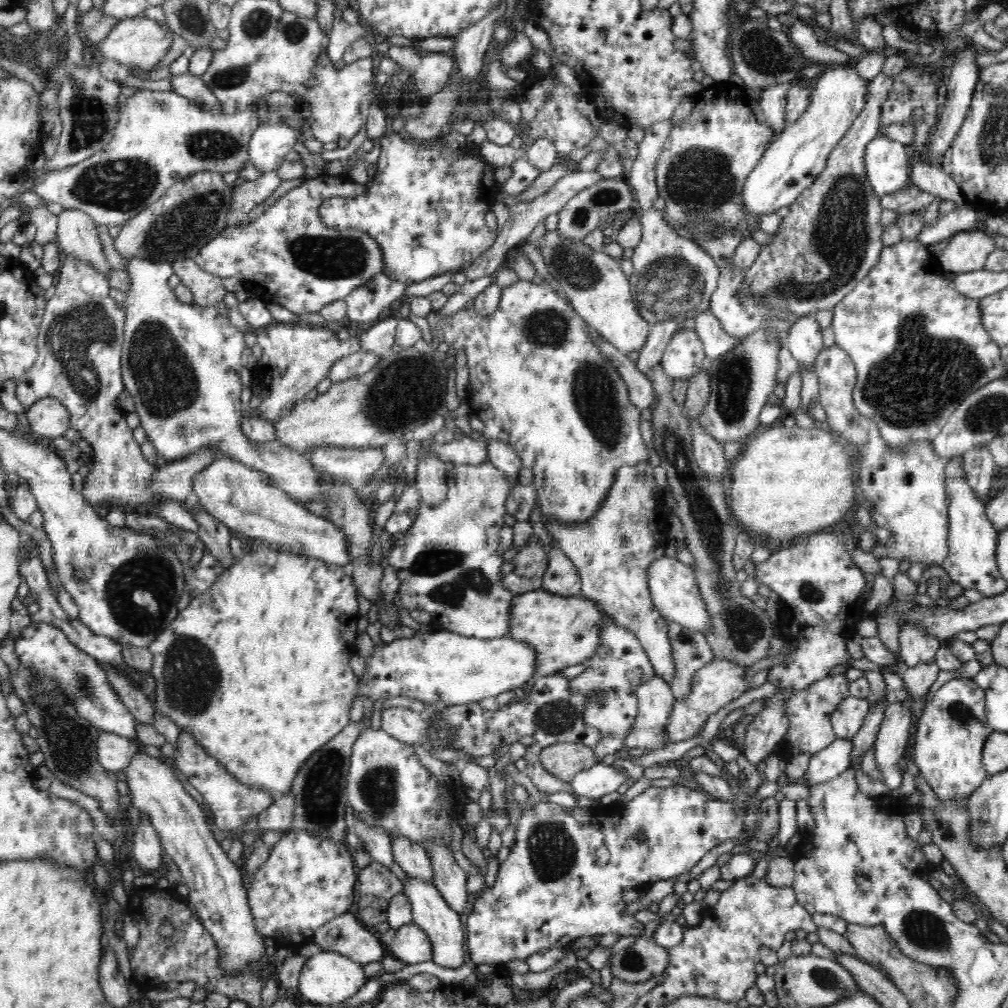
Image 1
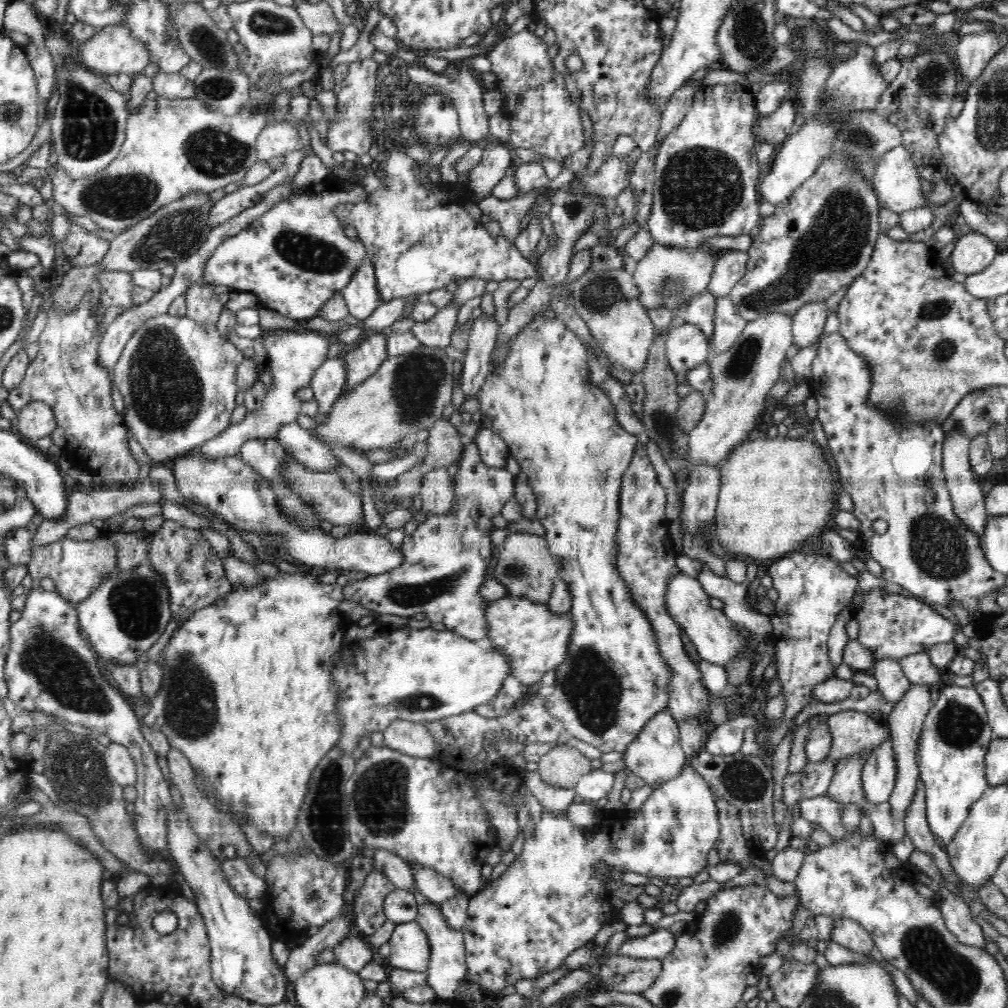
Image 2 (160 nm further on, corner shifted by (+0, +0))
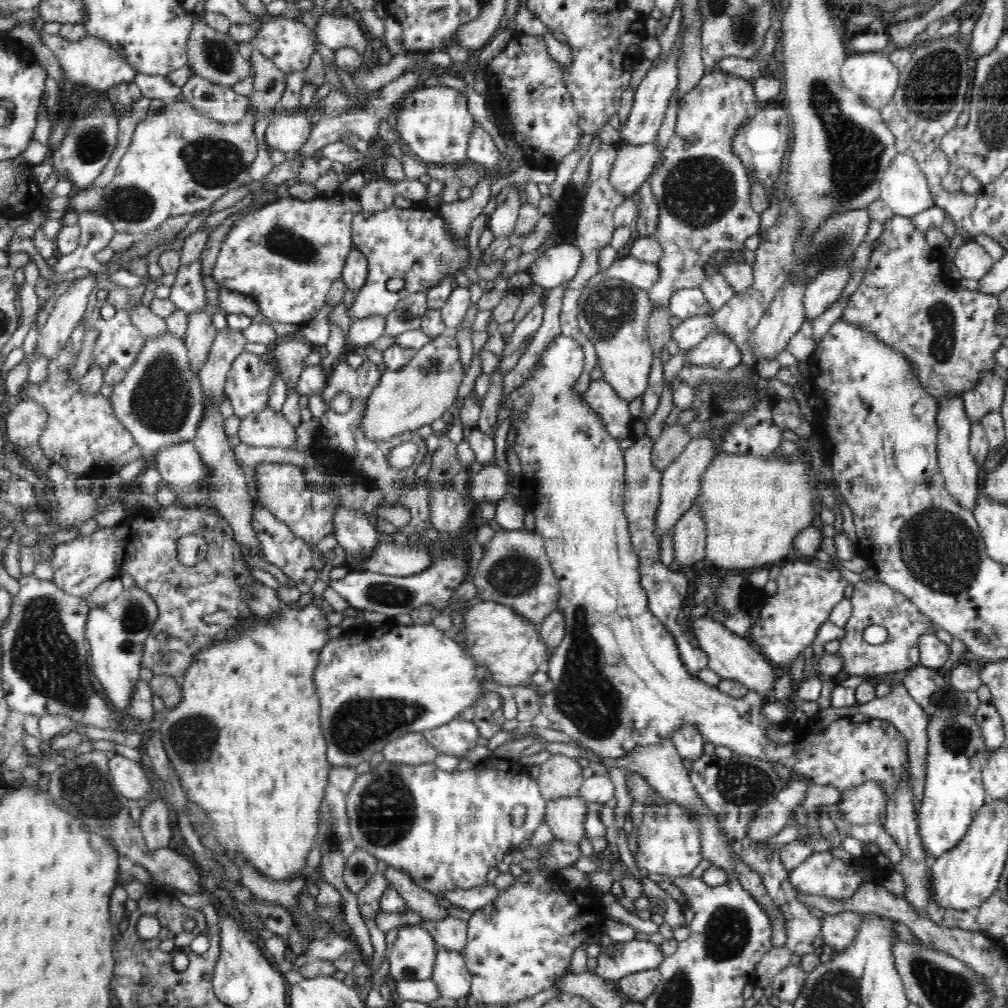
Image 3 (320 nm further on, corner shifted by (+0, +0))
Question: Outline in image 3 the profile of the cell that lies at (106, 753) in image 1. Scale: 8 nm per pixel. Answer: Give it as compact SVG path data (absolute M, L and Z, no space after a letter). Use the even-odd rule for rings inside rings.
M114 753L108 766L114 786L126 799L146 799L151 794L150 782L143 764Z

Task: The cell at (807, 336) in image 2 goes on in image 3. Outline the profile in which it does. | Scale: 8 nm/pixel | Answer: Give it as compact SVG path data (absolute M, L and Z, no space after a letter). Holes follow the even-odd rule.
M840 263L821 270L816 278L807 283L804 292L805 319L814 322L814 319L843 296L842 292L851 277L850 271L850 264Z

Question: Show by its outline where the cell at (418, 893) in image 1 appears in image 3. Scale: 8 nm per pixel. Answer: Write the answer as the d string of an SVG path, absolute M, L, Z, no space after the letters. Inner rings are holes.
M436 950L432 980L436 983L442 998L458 1000L471 994L472 977L465 957L460 952Z

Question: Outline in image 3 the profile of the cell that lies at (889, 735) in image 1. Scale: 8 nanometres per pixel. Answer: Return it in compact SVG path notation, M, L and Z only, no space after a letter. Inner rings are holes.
M870 780L842 791L842 799L837 804L842 820L850 825L878 823L887 806L883 784Z

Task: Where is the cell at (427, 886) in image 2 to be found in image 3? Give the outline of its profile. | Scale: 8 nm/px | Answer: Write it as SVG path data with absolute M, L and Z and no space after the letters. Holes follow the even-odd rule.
M487 883L468 890L446 890L437 896L450 900L456 907L466 911L474 911L494 902L498 898L498 894L500 894L500 889L494 884Z

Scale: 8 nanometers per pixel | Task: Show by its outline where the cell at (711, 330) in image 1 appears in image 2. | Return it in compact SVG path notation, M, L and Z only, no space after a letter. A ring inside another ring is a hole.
M708 291L693 296L689 303L677 308L677 316L694 324L710 339L714 334L716 298Z

